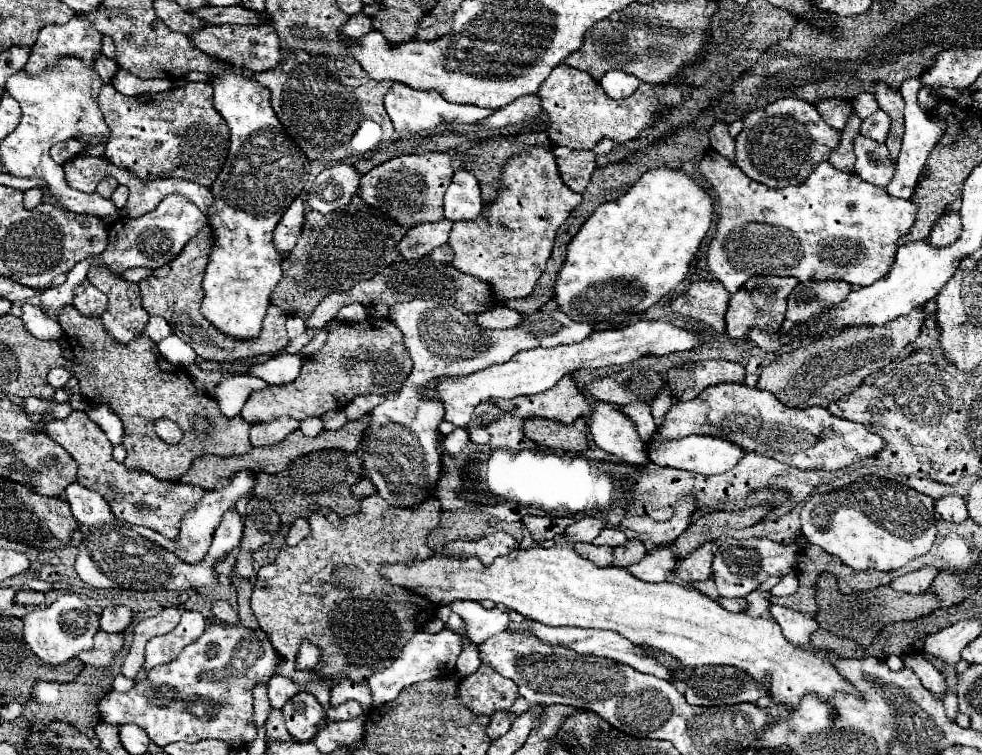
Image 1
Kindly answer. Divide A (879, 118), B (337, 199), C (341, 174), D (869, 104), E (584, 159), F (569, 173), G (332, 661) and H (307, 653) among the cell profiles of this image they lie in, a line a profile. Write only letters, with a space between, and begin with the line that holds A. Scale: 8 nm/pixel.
A
B C
D
E F
G
H

